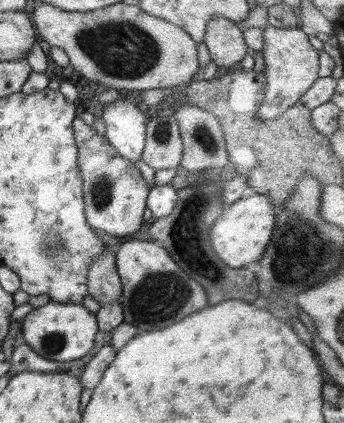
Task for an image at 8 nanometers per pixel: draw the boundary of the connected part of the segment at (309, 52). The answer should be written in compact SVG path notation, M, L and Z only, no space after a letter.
M268 25L262 30L265 40L262 51L265 61L266 92L258 109L258 118L263 121L274 121L300 101L319 78L319 54L309 42L306 33L299 27L283 29Z

